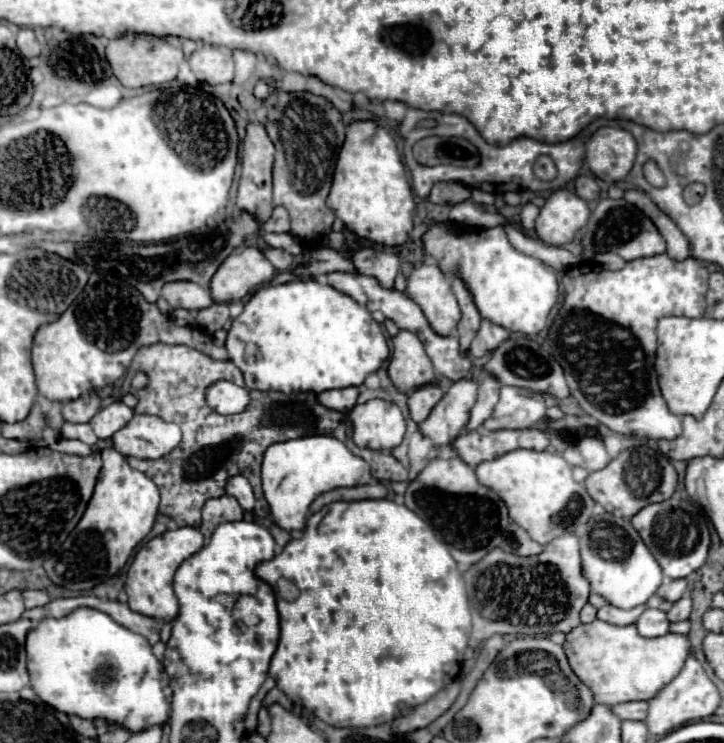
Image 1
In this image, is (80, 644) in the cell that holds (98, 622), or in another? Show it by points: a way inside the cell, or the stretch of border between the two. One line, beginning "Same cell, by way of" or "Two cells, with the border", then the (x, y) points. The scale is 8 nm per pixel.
Same cell, by way of (88, 633)

